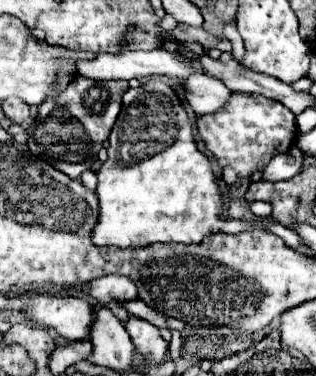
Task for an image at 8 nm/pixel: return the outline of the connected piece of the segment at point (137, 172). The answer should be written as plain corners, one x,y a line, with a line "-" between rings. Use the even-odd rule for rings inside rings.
146,82
144,86
140,88
130,88
126,94
124,94
124,106
122,106
122,112
110,132
110,146
108,146
108,160
100,166
100,170
96,172
96,196
98,196
98,206
100,206
100,214
98,214
98,224
94,226
94,232
92,232
92,242
94,246
116,246
116,248
140,248
140,246
150,246
154,242
162,242
162,244
168,244
168,242
182,242
182,244
200,244
206,236
214,234
214,232
224,232
229,234
237,234
247,230
251,225
257,221
242,221
236,219
223,220
220,218
222,214
222,194
220,194
220,188
218,188
218,182
216,182
216,176
212,172
212,166
210,166
210,160
198,150
196,142
194,142
194,136
192,136
192,122
182,106
182,102
178,100
176,92
164,84
164,82

